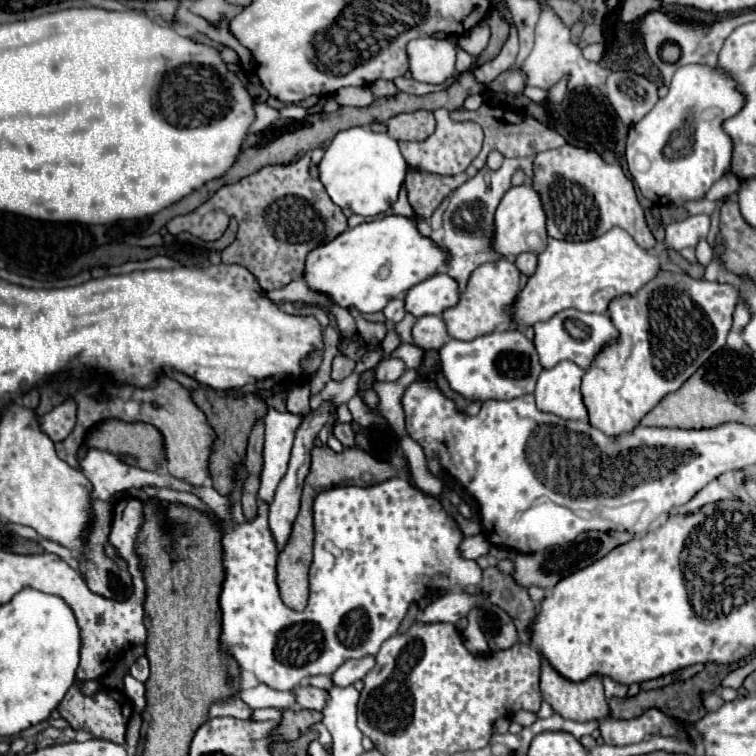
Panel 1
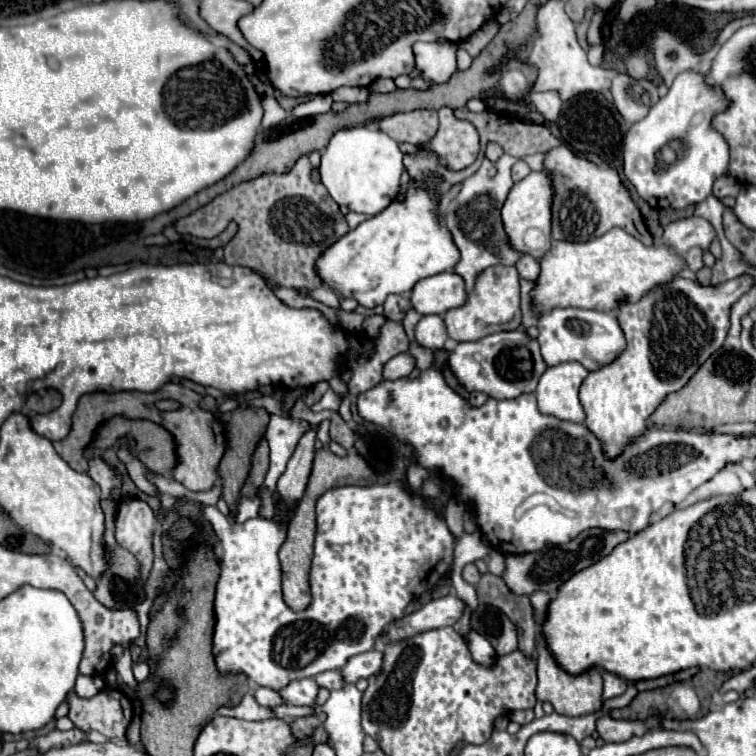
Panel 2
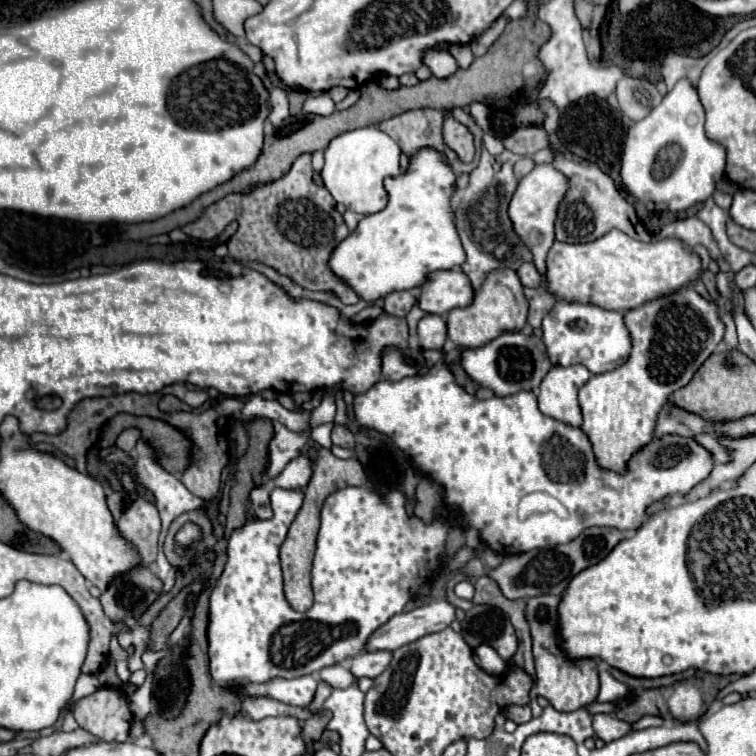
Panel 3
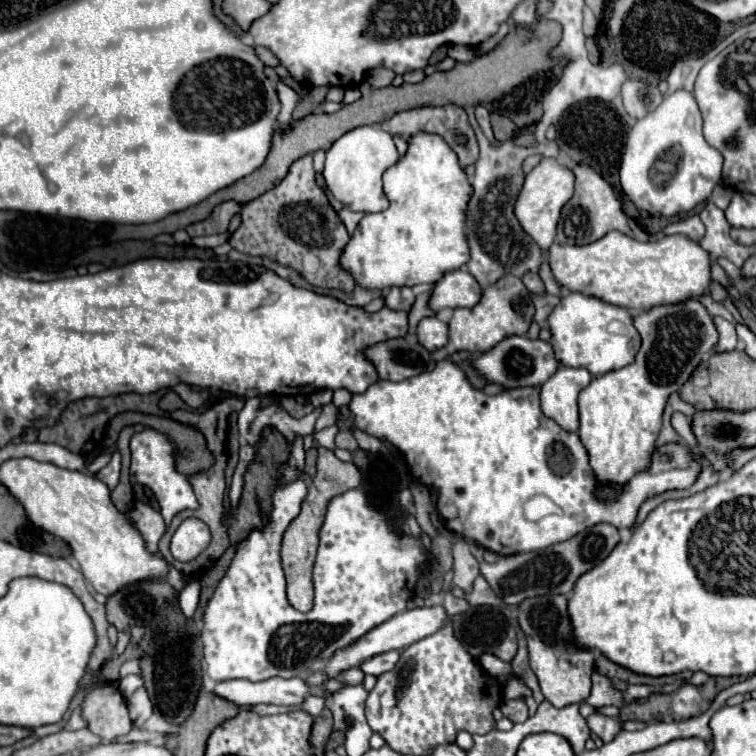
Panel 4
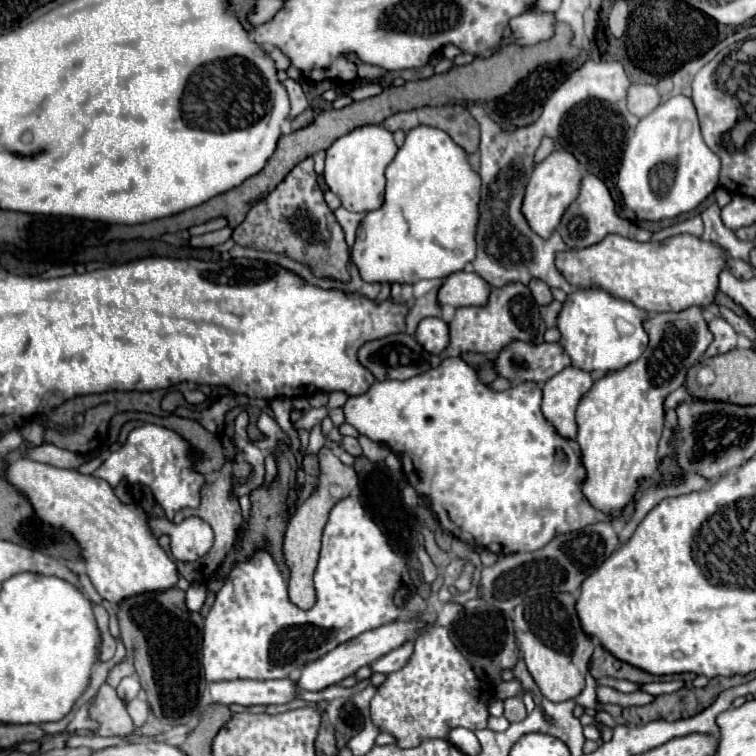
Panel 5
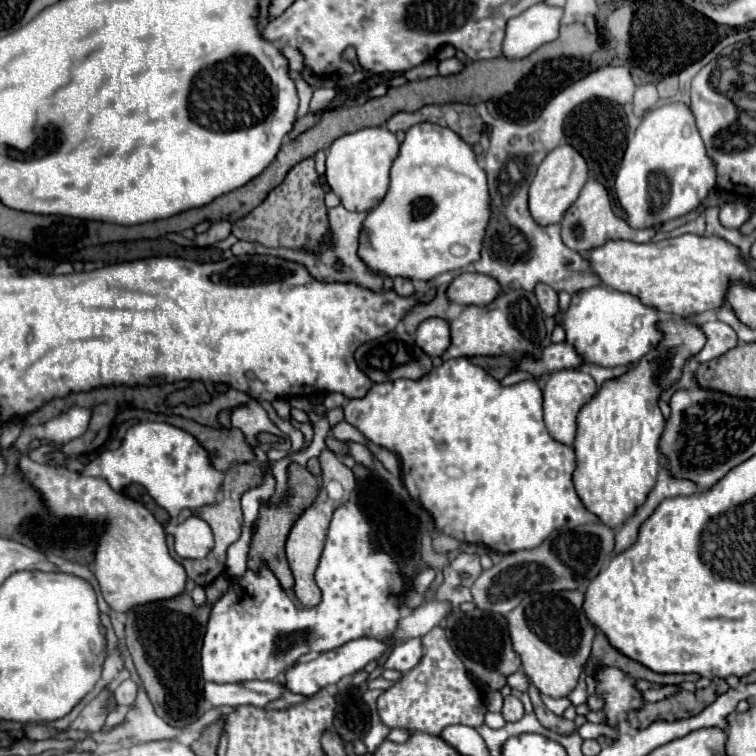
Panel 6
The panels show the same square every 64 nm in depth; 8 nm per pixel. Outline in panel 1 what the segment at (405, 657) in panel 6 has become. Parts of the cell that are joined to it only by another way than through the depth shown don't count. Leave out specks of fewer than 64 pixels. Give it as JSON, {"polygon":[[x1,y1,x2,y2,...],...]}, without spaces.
{"polygon":[[374,656,362,658,362,660,346,660,334,674,332,674,332,684,336,688,344,688,354,684,356,680,362,680,366,672,374,666]]}

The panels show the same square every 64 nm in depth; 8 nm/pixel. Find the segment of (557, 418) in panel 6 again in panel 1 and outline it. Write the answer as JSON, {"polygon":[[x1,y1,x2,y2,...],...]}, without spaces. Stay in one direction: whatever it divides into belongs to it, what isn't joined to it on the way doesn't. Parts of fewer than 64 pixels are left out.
{"polygon":[[560,362,550,370,542,370,534,392,536,406,564,420,588,420,588,410,580,394,582,374,584,370,572,362]]}

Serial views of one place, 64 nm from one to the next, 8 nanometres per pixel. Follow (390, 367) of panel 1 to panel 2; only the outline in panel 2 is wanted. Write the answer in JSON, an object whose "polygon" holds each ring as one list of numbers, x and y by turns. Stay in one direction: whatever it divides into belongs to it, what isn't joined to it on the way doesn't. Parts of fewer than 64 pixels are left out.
{"polygon":[[396,354,384,364,384,380,400,380,406,378,414,370,414,360,410,354]]}

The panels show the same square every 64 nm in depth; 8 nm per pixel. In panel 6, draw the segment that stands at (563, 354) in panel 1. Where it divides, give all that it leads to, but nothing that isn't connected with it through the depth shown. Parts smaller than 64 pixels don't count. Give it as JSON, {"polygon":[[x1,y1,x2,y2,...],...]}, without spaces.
{"polygon":[[594,286,572,294,570,306,564,312,562,328,566,342,576,348,576,354,584,364,614,368,638,362,650,348,658,344,662,334,656,330,658,312,644,306,632,294,608,290,606,286]]}

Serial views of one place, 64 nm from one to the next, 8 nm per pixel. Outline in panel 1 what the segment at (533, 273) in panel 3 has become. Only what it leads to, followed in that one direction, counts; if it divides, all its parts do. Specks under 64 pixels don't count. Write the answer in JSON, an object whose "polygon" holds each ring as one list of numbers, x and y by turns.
{"polygon":[[522,252,518,258,516,258,516,266,522,274,530,276,534,270,536,270,536,254,532,252]]}

